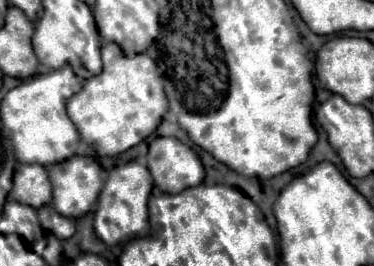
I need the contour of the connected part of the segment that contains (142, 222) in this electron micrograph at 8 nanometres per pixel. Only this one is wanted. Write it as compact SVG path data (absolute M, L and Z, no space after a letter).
M128 162L128 164L116 166L110 172L108 182L104 184L104 188L100 192L96 214L94 214L94 230L108 246L124 244L136 236L150 234L146 202L148 202L152 186L154 184L152 184L152 176L150 176L148 168L138 162Z

